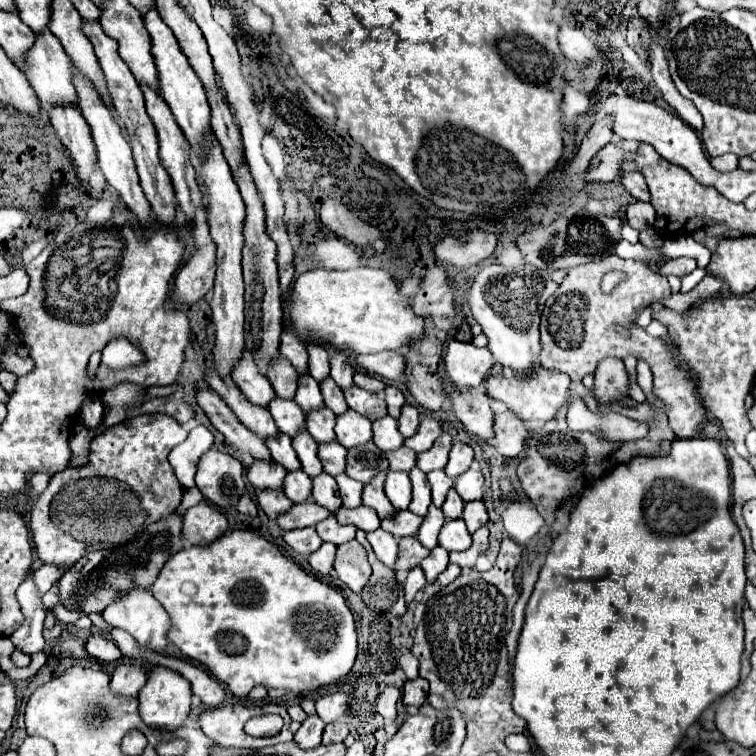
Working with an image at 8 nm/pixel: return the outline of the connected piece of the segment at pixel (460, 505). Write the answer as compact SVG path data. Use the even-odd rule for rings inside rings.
M452 488L452 490L448 492L446 502L442 504L442 512L444 512L444 516L446 516L448 520L458 520L458 518L462 516L462 510L464 510L464 502L460 500L458 492Z

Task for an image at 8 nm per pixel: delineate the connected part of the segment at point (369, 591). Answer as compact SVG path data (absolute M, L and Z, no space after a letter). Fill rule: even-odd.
M356 532L356 540L366 548L368 552L368 560L372 566L372 576L370 582L366 584L364 592L362 592L362 600L368 602L382 612L392 612L394 616L404 616L406 614L406 602L404 602L404 592L402 586L396 580L396 574L392 568L380 564L380 560L374 556L370 542L366 540L366 532Z

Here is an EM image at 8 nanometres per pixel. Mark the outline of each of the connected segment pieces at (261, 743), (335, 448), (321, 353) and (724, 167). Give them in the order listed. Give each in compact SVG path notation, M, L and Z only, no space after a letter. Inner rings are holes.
M268 702L264 706L244 706L244 704L226 704L226 706L216 706L216 708L208 708L200 714L200 728L202 732L212 738L218 746L222 748L264 748L264 746L270 746L270 744L278 744L278 742L288 742L292 740L292 732L290 732L290 716L288 716L287 708L280 706L280 704L274 704L274 702ZM260 714L280 714L284 718L284 728L280 734L272 736L272 738L254 738L254 736L248 736L244 732L244 724L254 718L254 716L260 716Z
M320 444L318 448L318 456L320 462L324 466L324 472L330 476L338 476L346 472L346 448L336 444Z
M308 344L308 354L310 354L310 364L308 372L316 382L324 382L330 374L330 358L328 350L320 348L320 344Z
M724 154L724 156L718 156L718 158L710 158L712 164L718 164L718 170L720 172L732 172L738 168L738 156L732 156L732 154Z

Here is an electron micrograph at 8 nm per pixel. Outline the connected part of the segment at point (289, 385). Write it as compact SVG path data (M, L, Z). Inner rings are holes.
M282 356L280 360L274 360L272 368L268 368L266 378L270 380L278 398L294 400L296 390L298 390L298 376L296 372L292 372L292 364L288 364L288 360L284 360Z

